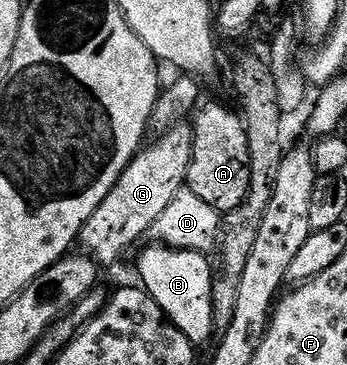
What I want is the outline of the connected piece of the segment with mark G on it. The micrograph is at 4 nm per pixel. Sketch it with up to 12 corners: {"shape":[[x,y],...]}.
{"shape":[[190,123],[144,143],[77,240],[96,265],[146,237],[191,161]]}

